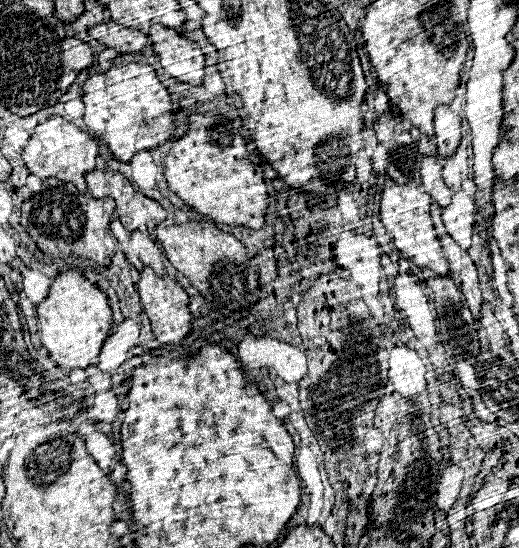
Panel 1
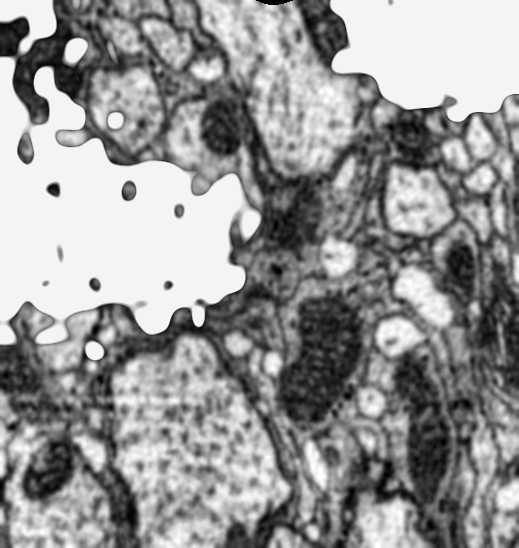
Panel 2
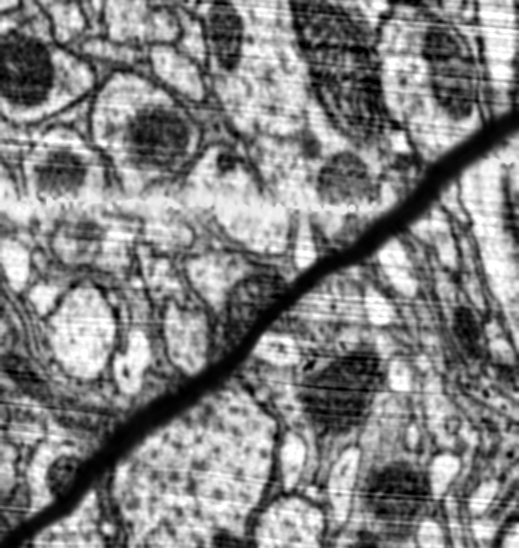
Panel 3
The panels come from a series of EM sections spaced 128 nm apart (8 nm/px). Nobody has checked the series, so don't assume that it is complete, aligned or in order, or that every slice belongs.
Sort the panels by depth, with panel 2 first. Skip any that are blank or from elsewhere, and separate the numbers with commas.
2, 1, 3

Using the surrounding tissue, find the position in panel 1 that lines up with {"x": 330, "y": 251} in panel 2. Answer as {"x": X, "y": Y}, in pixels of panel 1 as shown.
{"x": 345, "y": 237}

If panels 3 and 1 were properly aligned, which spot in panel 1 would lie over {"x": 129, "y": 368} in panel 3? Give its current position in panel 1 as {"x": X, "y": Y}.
{"x": 116, "y": 348}

